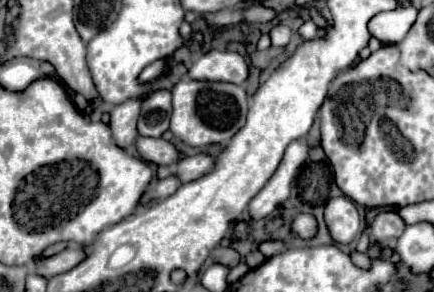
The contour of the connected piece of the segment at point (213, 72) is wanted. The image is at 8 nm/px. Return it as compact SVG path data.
M209 49L191 61L187 75L199 81L229 81L239 85L247 79L247 63L235 51Z

